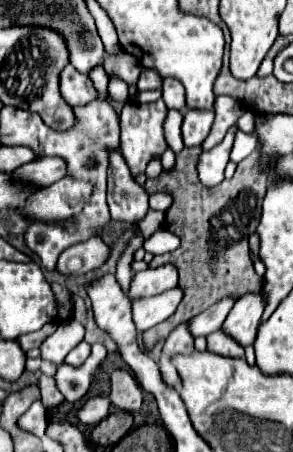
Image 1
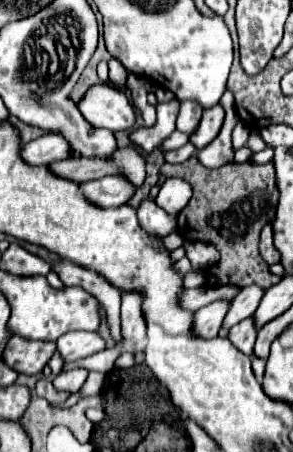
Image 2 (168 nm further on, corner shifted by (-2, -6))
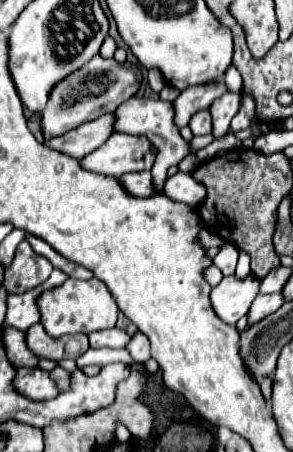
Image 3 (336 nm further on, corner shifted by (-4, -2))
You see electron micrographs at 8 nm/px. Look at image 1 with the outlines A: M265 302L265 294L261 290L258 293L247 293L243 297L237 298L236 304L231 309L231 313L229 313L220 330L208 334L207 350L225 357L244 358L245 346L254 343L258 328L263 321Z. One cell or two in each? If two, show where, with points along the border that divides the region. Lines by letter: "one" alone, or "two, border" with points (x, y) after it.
A: two, border (221, 329), (225, 329), (244, 346)

